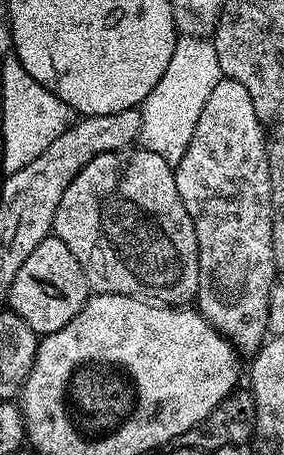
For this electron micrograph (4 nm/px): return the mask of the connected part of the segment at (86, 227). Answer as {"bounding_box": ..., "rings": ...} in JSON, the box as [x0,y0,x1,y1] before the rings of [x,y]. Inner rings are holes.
{"bounding_box":[52,147,198,307],"rings":[[[131,147],[92,158],[68,183],[54,212],[52,233],[76,255],[94,293],[129,293],[171,307],[189,306],[198,296],[196,227],[176,191],[172,166],[152,151]]]}

